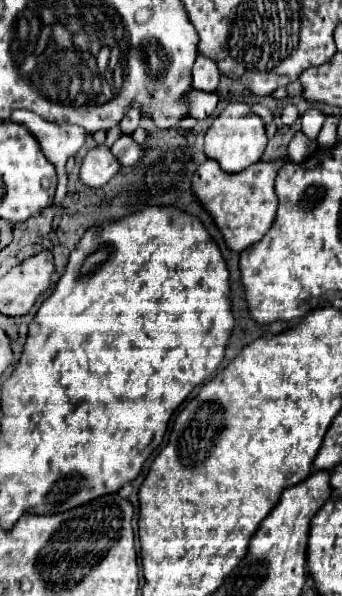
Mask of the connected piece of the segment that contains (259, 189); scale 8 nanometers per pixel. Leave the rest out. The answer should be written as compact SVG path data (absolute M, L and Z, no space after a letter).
M282 156L272 162L256 162L248 170L228 174L220 168L216 160L206 160L192 178L192 190L196 192L198 200L206 206L206 210L214 216L218 230L222 232L226 244L234 252L242 252L244 248L262 240L262 236L272 228L276 220L276 172L288 164L290 158Z

